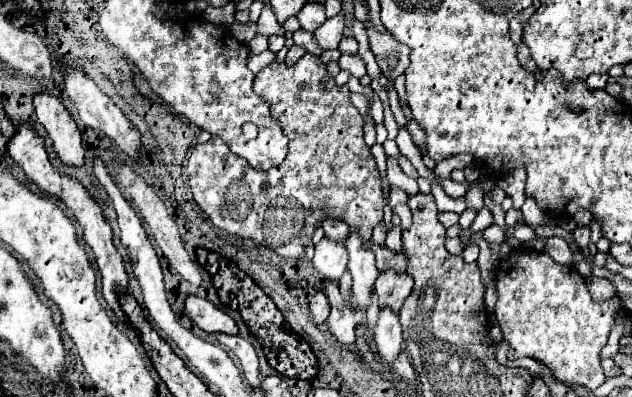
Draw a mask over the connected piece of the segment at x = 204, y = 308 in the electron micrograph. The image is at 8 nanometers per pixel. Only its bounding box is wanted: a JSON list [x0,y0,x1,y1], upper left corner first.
[185,295,239,335]

